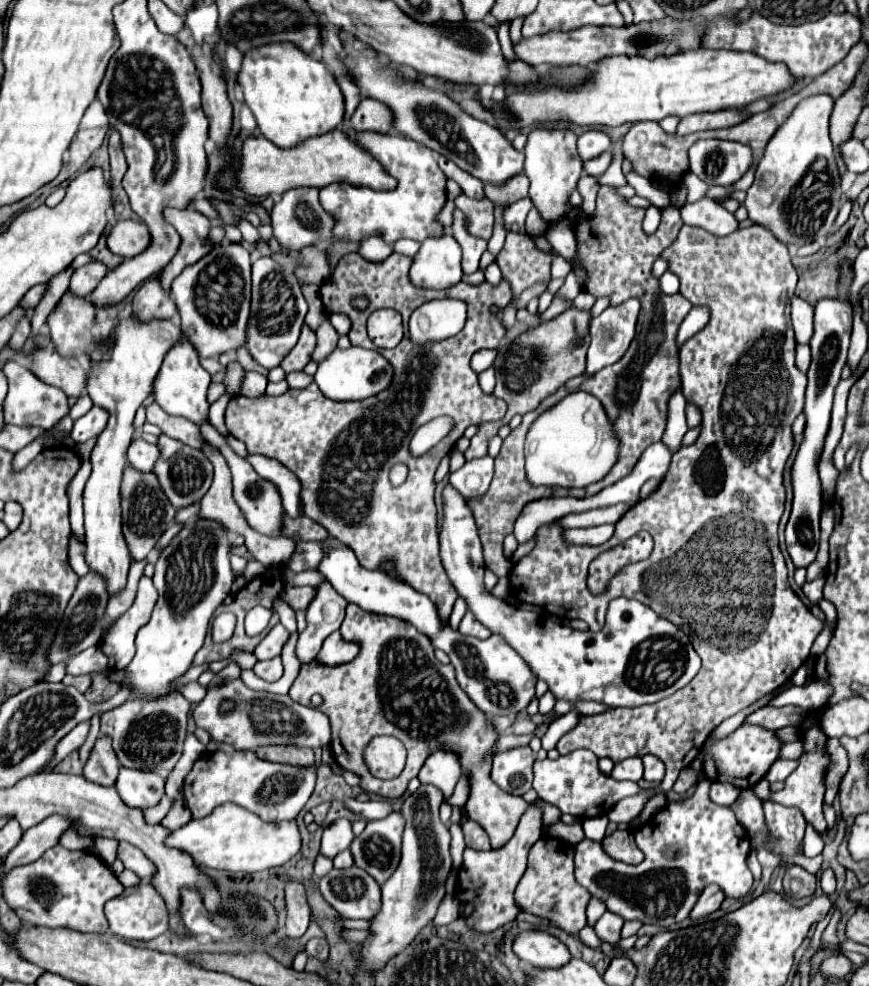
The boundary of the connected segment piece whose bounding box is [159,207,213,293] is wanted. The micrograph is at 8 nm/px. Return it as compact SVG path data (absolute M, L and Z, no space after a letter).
M165 209L165 221L169 225L173 225L177 229L177 233L181 235L181 249L179 253L173 257L173 267L165 267L163 273L159 275L159 283L161 287L165 287L165 291L169 293L173 279L181 273L183 267L199 261L205 253L211 251L211 243L209 243L209 229L211 229L211 221L201 215L199 211L193 209Z

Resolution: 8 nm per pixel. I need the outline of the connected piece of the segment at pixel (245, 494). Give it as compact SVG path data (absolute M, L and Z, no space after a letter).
M223 439L217 441L215 447L219 447L221 453L223 453L223 457L227 459L227 465L229 465L231 475L233 475L233 499L239 505L239 509L243 511L249 527L253 531L261 533L261 535L267 535L267 537L283 537L283 529L285 529L285 523L283 523L285 509L283 509L283 501L281 501L279 489L271 481L259 477L255 473L255 469L245 459L241 459L239 455L235 455L231 451L231 447Z

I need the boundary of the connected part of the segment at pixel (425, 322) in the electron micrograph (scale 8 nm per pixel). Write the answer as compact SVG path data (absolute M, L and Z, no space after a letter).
M433 299L417 307L409 319L409 339L415 345L453 337L463 325L467 307L459 299Z

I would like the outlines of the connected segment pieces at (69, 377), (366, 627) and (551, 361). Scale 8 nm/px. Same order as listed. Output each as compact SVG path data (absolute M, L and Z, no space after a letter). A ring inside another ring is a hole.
M33 351L29 369L47 385L59 387L67 397L85 395L87 369L77 359L65 359L55 351Z
M353 603L347 605L341 635L345 641L357 641L361 645L359 655L353 661L335 667L323 665L317 659L313 659L313 663L303 663L289 691L293 701L307 707L311 707L311 695L319 693L323 697L323 705L317 709L331 721L331 751L335 761L343 769L355 771L363 777L363 791L397 799L403 797L409 779L419 773L433 749L457 751L461 755L463 771L471 777L471 795L465 805L467 817L481 823L491 837L493 849L503 847L513 837L521 815L531 807L531 803L523 797L509 795L491 783L489 751L497 733L489 727L487 715L477 711L465 691L457 687L453 667L437 661L431 639L421 635L421 631L411 623L389 615L361 611L361 607L353 607ZM377 735L393 735L407 749L405 769L395 779L385 781L371 775L365 763L363 751Z
M571 307L565 313L557 315L555 319L539 323L533 329L527 329L517 339L503 343L497 349L497 359L495 359L497 385L495 385L493 395L503 399L509 409L501 421L479 425L479 433L471 439L471 445L465 451L467 461L485 457L489 439L493 439L497 435L497 431L511 421L513 415L517 415L517 413L525 415L525 413L533 411L545 397L553 395L553 391L563 387L571 377L583 375L585 353L589 347L589 319L591 319L589 311Z

